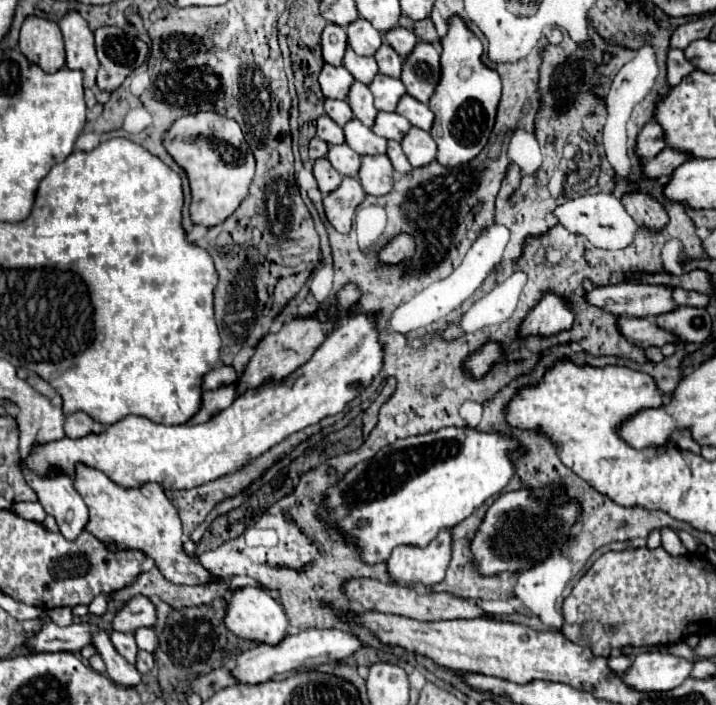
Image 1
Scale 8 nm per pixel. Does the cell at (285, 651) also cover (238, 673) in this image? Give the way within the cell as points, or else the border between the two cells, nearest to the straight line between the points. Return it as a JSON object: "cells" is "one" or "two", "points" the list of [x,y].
{"cells":"one","points":[[261,665]]}

